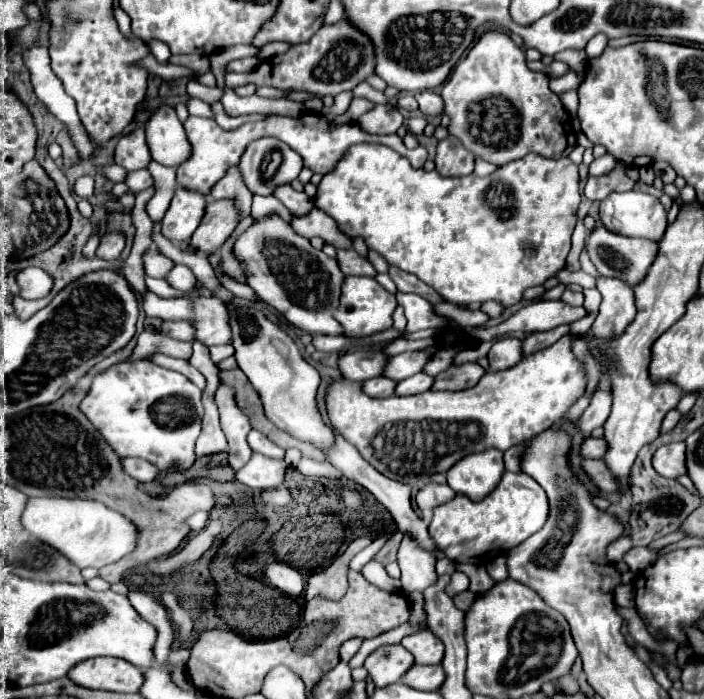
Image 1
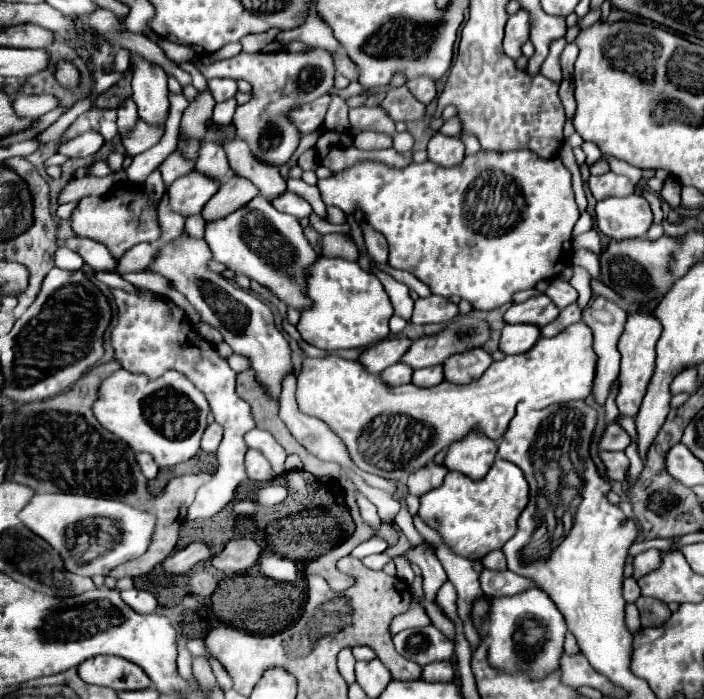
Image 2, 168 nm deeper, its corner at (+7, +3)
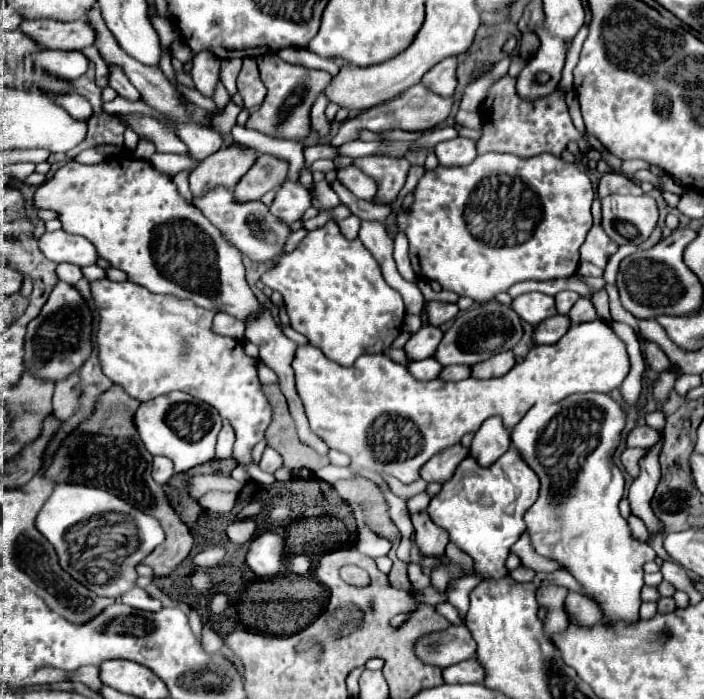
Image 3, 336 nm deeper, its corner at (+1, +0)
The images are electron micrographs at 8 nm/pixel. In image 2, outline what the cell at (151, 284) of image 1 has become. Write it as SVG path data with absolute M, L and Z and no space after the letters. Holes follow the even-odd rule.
M69 238L69 240L59 240L59 246L69 246L75 252L79 252L85 260L87 266L91 266L93 270L101 270L101 272L115 272L117 270L117 258L103 248L101 242L89 240L89 238Z

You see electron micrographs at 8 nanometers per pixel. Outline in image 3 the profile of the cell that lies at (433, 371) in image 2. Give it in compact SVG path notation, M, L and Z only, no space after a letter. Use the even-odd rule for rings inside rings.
M451 365L451 367L445 367L439 377L445 379L445 381L461 381L461 379L471 377L471 367L467 367L467 365Z

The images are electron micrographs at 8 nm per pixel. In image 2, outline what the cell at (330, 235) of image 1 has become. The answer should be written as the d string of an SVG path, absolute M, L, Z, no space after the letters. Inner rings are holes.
M285 192L281 194L277 200L273 200L273 206L285 214L291 214L291 216L297 216L297 220L301 218L309 218L313 208L307 200L303 200L301 196L293 194L293 192Z

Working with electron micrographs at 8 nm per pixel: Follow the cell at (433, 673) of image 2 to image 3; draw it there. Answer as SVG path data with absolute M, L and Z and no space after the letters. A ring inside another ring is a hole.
M467 659L443 669L445 683L483 683L483 667L477 659Z

